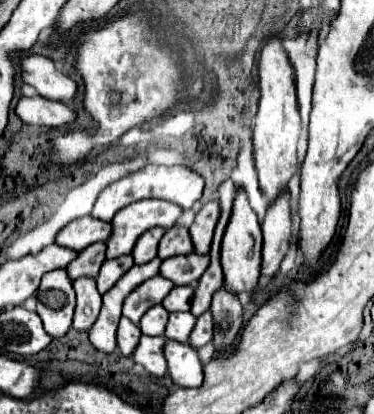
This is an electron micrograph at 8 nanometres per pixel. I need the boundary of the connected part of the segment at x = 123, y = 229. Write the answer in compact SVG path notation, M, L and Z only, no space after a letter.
M140 200L126 206L114 216L114 234L108 238L106 258L118 258L130 254L136 240L150 228L172 228L182 214L182 208L166 200Z

